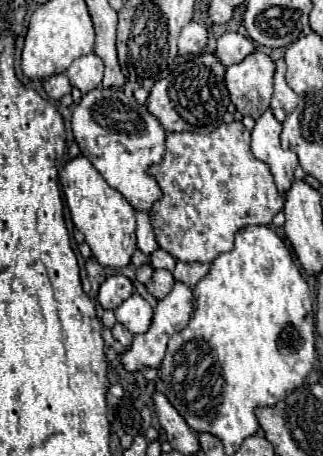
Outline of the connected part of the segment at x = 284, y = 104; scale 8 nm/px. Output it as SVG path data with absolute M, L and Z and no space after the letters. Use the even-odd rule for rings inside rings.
M276 61L276 75L274 75L274 97L272 97L272 105L270 105L270 111L274 113L274 117L284 123L284 119L288 117L288 113L294 111L296 103L300 101L300 95L296 95L288 85L286 85L286 79L284 79L284 73L286 73L286 65L284 61Z

